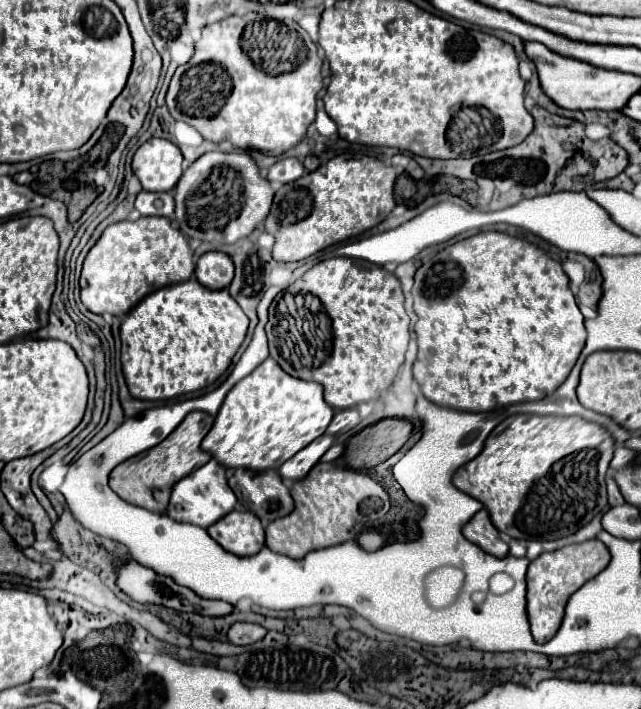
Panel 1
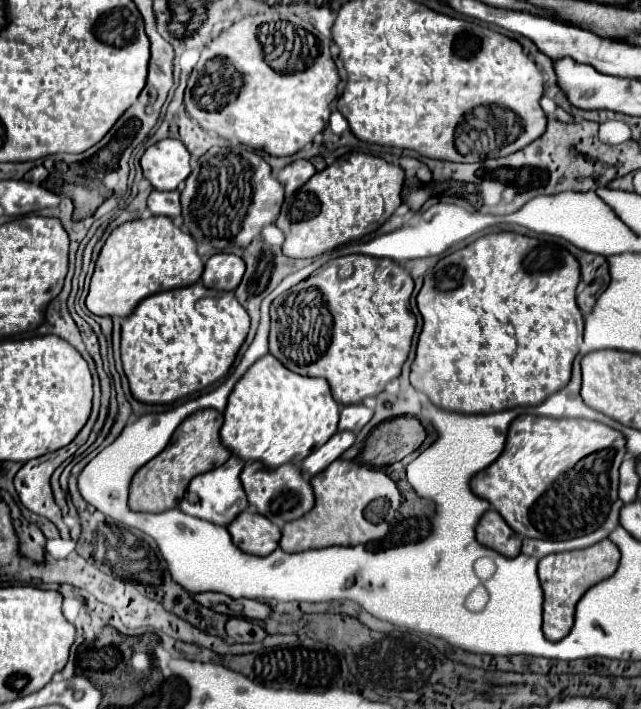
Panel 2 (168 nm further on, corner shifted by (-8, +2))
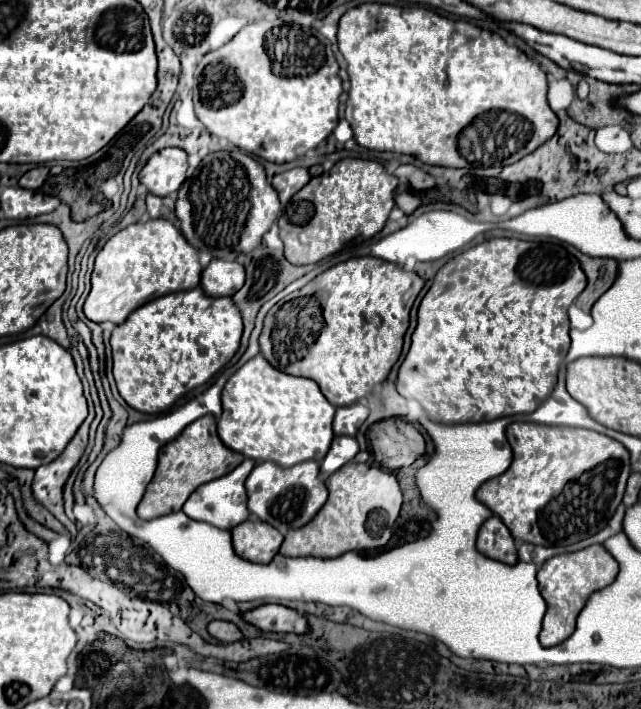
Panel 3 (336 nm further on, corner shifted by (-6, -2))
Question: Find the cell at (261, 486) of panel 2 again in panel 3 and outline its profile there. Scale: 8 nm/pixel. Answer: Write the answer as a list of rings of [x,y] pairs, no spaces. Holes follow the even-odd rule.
[[[313,459],[297,463],[287,469],[269,461],[257,463],[249,473],[245,487],[249,497],[249,503],[247,503],[249,511],[257,515],[261,521],[271,523],[283,535],[287,535],[287,531],[291,529],[299,529],[307,525],[329,497],[329,491],[319,477],[319,463]]]

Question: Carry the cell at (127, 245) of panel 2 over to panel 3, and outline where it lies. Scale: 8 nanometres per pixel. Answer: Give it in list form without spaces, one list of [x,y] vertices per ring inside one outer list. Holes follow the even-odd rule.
[[[165,219],[133,223],[113,235],[95,257],[95,269],[91,273],[93,287],[83,311],[93,323],[111,321],[119,325],[129,317],[131,311],[147,301],[199,285],[201,269],[199,251],[187,243],[173,223]]]

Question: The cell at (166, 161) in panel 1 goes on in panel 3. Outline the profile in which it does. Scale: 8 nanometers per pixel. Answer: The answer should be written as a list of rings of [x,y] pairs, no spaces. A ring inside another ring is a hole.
[[[167,147],[157,151],[141,169],[139,181],[159,197],[175,193],[185,181],[187,153],[179,147]]]

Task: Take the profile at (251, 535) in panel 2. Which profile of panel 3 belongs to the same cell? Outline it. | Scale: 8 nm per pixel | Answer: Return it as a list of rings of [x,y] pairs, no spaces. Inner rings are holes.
[[[259,519],[243,521],[231,531],[231,535],[235,553],[255,563],[271,561],[283,543],[283,535],[275,527]]]

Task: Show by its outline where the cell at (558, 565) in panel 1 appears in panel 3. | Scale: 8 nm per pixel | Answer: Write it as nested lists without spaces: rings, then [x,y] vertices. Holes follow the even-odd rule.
[[[591,545],[587,549],[575,553],[563,553],[551,557],[537,571],[537,581],[541,595],[547,603],[547,613],[543,617],[543,629],[539,633],[539,641],[543,647],[563,643],[575,631],[575,619],[585,607],[591,593],[607,587],[617,577],[617,561],[609,555],[603,545]]]

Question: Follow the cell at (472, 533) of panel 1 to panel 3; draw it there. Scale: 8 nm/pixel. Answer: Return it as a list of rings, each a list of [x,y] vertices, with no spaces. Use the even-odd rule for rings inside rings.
[[[495,515],[489,517],[481,525],[479,537],[477,537],[477,549],[483,555],[487,555],[489,559],[495,559],[495,561],[501,561],[507,565],[517,563],[517,549],[515,549],[511,531]]]

